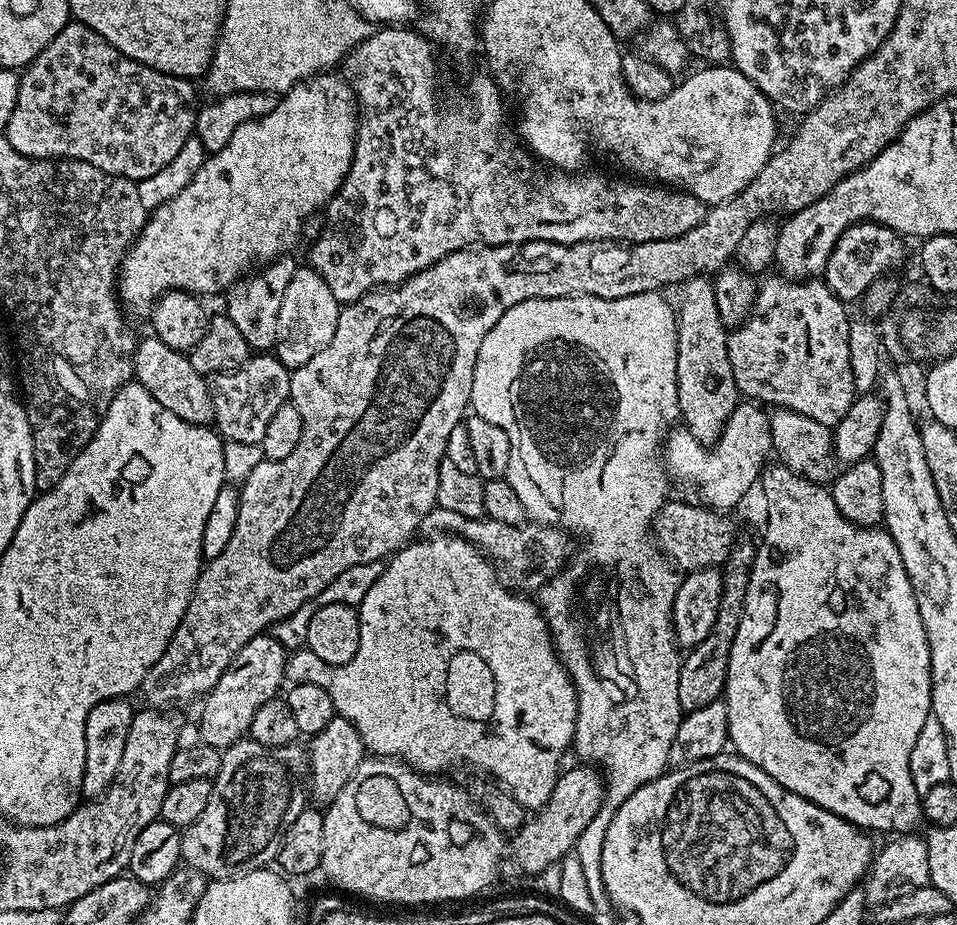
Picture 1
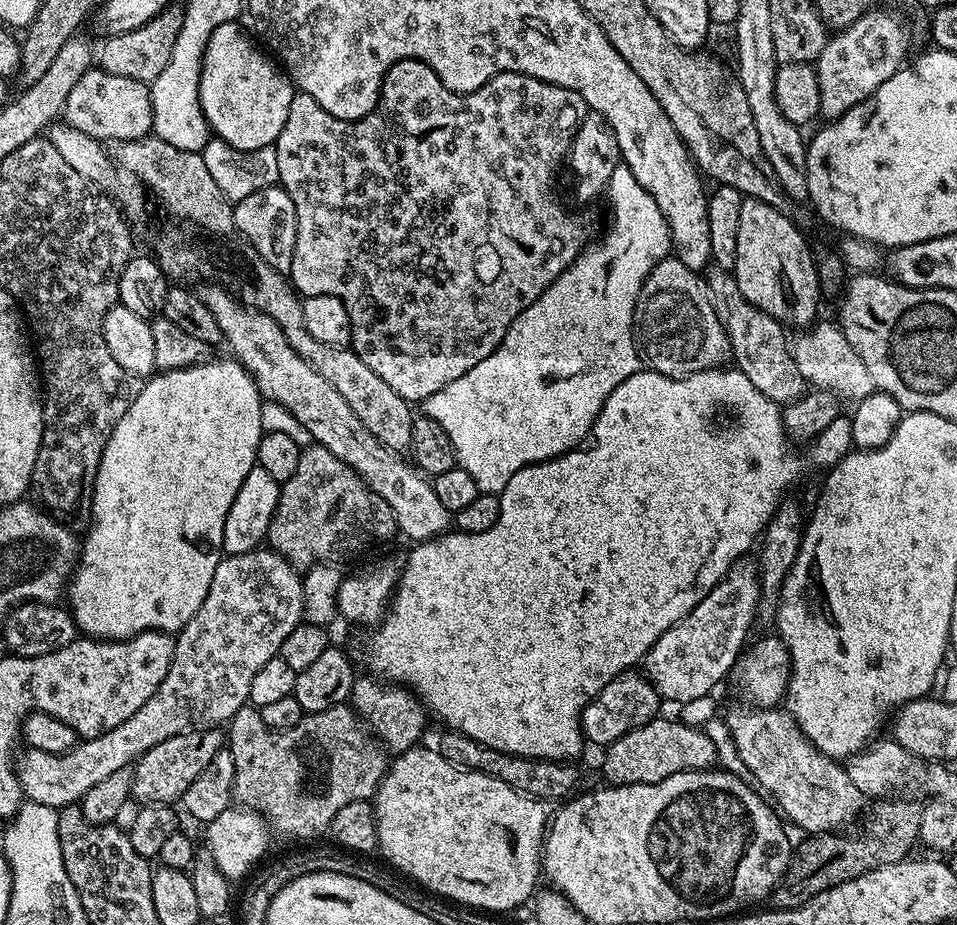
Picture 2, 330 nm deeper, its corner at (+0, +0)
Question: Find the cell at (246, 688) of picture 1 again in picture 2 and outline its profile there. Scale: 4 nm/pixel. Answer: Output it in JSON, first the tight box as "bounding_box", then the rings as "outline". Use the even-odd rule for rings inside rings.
{"bounding_box":[132,727,222,804],"outline":[[[215,727],[193,728],[191,732],[183,732],[174,738],[166,738],[166,742],[158,742],[146,754],[135,761],[132,768],[132,796],[146,804],[172,804],[183,797],[186,786],[206,770],[210,758],[222,750],[222,736]]]}

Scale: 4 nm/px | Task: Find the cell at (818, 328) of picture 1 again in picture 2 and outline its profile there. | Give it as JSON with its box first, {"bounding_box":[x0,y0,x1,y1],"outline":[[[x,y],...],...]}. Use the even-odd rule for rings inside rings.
{"bounding_box":[734,198,822,326],"outline":[[[745,198],[738,221],[738,254],[734,275],[738,290],[742,290],[742,298],[746,298],[746,302],[785,326],[808,326],[817,319],[816,303],[822,297],[822,289],[814,252],[808,249],[803,234],[796,227],[797,221],[783,216],[774,210],[774,206]]]}

